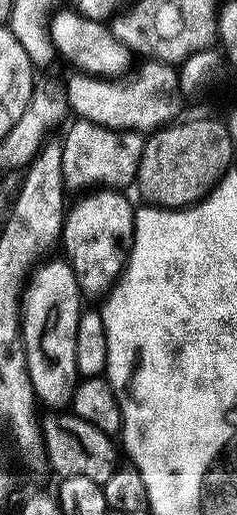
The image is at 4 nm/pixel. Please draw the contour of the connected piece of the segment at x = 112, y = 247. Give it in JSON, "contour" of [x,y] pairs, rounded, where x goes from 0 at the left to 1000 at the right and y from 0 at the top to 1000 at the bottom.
{"contour":[[[426,365],[342,381],[354,384],[283,408],[262,450],[266,497],[304,517],[342,571],[409,579],[451,571],[502,548],[540,511],[557,458],[574,454],[574,406],[523,381],[519,373]]]}

